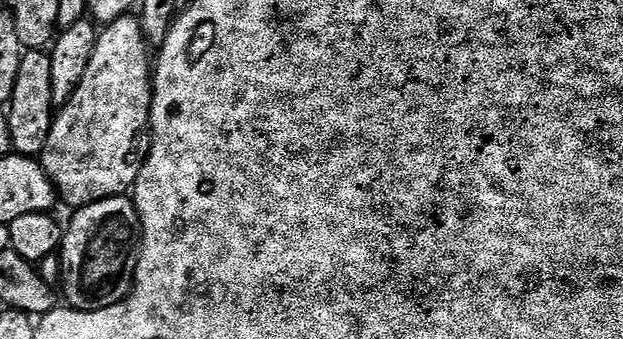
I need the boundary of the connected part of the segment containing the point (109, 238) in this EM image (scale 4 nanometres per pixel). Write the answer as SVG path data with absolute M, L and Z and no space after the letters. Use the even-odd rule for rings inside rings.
M123 195L86 204L74 212L77 213L64 229L59 249L61 272L65 275L64 299L66 296L68 307L76 308L78 312L94 312L115 306L119 301L128 299L137 278L137 260L141 256L141 219L137 208L128 195Z

